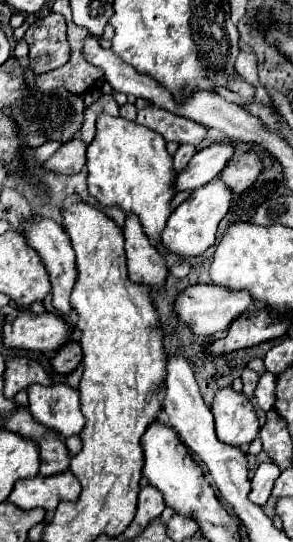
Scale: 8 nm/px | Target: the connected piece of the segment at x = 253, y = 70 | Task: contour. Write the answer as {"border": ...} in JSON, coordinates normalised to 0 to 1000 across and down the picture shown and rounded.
{"border":[[[823,94],[809,105],[809,116],[802,116],[802,127],[843,153],[857,153],[857,157],[884,153],[877,149],[877,109],[870,109],[870,101]]]}

